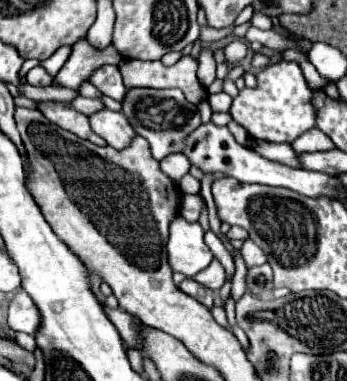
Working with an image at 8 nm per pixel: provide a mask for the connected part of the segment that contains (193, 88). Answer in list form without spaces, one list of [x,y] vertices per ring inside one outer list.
[[[182,56],[174,66],[162,66],[162,62],[144,62],[144,60],[122,60],[118,64],[126,88],[180,88],[186,94],[186,100],[200,104],[208,100],[208,92],[196,78],[196,60]]]

